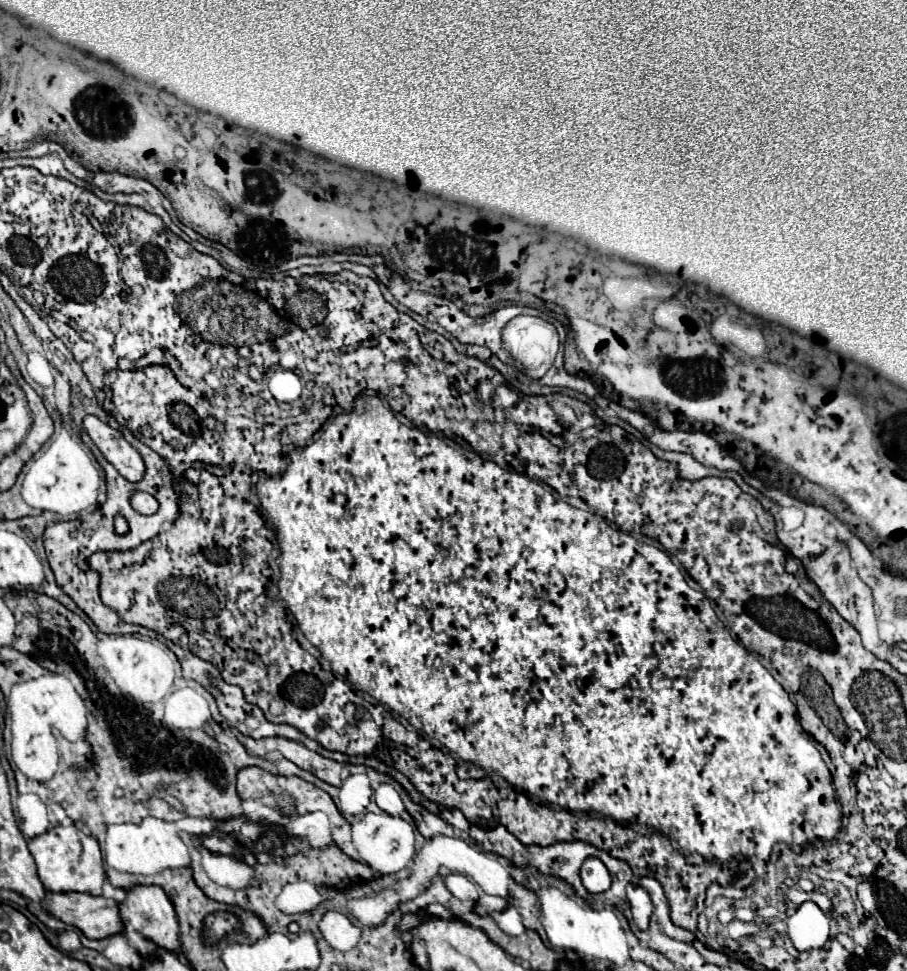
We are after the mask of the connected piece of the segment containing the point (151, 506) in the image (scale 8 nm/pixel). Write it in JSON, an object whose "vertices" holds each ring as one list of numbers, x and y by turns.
{"vertices":[[133,492,131,494,131,506,139,514,155,514,157,508,159,508,157,500,151,494,147,494,147,492]]}

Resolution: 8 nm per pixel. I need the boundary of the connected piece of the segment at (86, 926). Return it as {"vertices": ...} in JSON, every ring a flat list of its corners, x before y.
{"vertices":[[45,892,43,906,59,920,79,928,87,938,107,938,123,930,115,900,83,892]]}

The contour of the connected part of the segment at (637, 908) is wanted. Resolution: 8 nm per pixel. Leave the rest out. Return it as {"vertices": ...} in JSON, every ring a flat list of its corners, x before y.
{"vertices":[[627,884,627,900,633,912,633,920,637,924,639,930,647,930,649,928,649,918,653,912,653,902,649,898,649,894,635,884]]}

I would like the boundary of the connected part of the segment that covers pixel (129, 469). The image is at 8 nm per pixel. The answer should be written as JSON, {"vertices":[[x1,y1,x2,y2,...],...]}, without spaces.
{"vertices":[[95,416,83,418,83,428,87,430,89,438,95,442,95,446,101,450,105,460,115,466,115,470,127,478,129,482,139,482,145,472,143,458,139,452,123,438,119,430,113,430,105,422,101,422]]}

